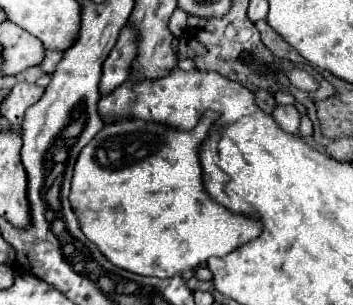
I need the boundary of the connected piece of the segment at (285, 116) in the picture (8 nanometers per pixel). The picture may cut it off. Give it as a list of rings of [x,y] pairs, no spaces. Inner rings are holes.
[[[276,104],[274,106],[274,112],[272,112],[272,118],[278,122],[278,126],[290,134],[296,134],[298,132],[298,126],[300,126],[300,114],[294,106],[280,106]]]

